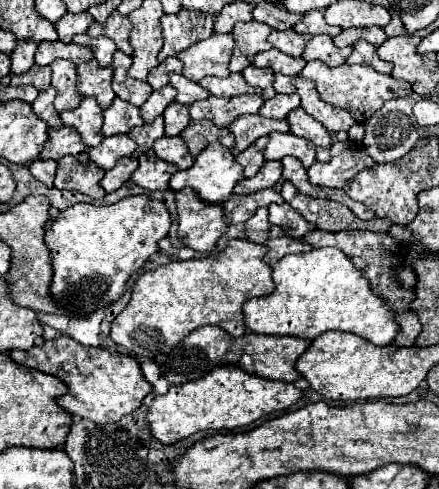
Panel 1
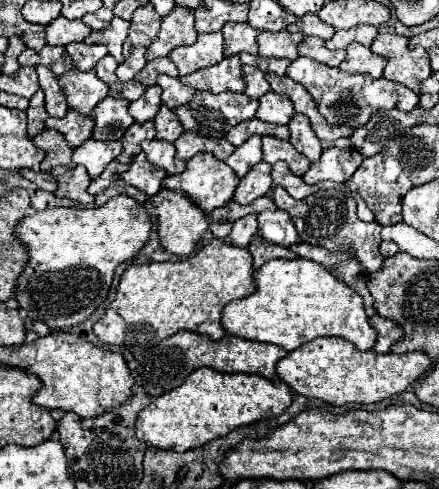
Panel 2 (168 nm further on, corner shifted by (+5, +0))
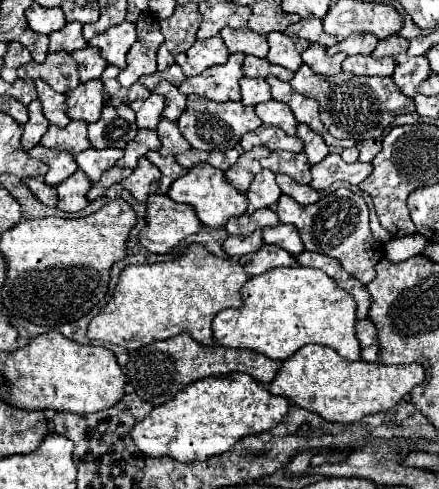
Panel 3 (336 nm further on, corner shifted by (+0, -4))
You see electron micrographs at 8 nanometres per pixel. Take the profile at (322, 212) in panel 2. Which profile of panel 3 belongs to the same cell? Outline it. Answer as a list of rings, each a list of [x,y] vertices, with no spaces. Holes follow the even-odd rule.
[[[337,189],[335,193],[325,195],[315,205],[299,205],[293,197],[281,195],[277,203],[277,215],[281,223],[291,223],[301,233],[301,241],[307,251],[329,255],[341,261],[343,269],[359,279],[363,285],[375,277],[375,265],[383,259],[383,243],[375,241],[369,229],[369,213],[361,195],[349,189]]]

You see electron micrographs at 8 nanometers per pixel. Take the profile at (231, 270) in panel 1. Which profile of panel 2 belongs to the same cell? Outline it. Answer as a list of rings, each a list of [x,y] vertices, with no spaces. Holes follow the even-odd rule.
[[[210,239],[200,251],[176,263],[130,265],[122,273],[114,301],[104,311],[102,319],[94,323],[92,331],[102,343],[118,347],[154,347],[180,329],[216,341],[224,337],[220,325],[224,305],[254,293],[252,273],[250,253],[220,239]]]

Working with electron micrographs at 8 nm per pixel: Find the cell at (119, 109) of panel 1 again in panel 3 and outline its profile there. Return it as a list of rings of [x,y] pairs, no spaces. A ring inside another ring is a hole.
[[[127,105],[103,107],[101,119],[89,125],[89,141],[95,149],[125,149],[125,145],[135,137],[135,133],[135,113]]]

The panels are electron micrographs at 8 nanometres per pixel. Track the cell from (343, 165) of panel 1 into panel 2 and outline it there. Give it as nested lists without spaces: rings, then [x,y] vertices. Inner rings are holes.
[[[330,147],[322,153],[322,157],[310,165],[310,169],[304,173],[304,181],[308,185],[314,185],[318,181],[336,181],[336,183],[344,183],[348,181],[354,171],[360,167],[362,163],[362,155],[356,149],[338,149],[338,147]]]

